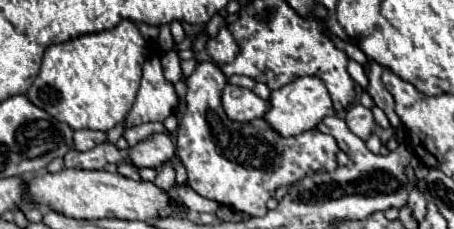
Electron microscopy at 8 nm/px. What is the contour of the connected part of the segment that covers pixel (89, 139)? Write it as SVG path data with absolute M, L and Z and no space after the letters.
M76 130L74 132L74 148L76 150L92 150L94 146L106 142L106 134L104 132L94 132L94 130Z

